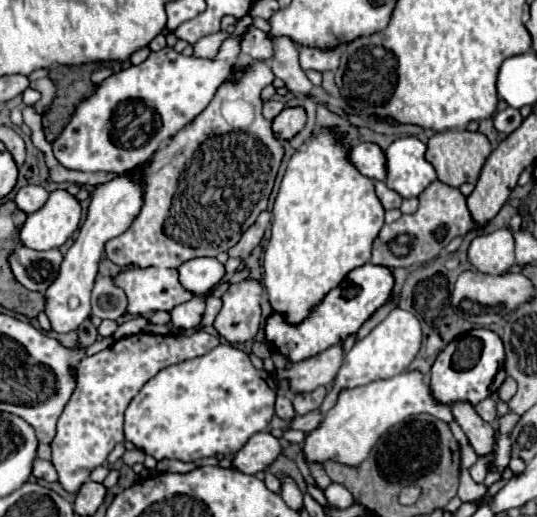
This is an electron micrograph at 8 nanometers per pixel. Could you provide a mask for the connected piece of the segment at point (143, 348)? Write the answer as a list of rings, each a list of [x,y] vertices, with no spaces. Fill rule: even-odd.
[[[198,332],[194,336],[136,334],[122,338],[114,342],[110,348],[82,360],[78,364],[76,390],[70,396],[58,420],[58,432],[52,440],[52,464],[58,472],[58,482],[62,484],[62,488],[70,494],[76,494],[84,480],[88,480],[90,472],[96,466],[104,464],[112,448],[124,440],[124,410],[128,402],[134,398],[134,394],[140,392],[140,388],[150,378],[154,378],[160,370],[164,370],[170,364],[204,356],[218,344],[218,338],[208,332]],[[120,396],[128,400],[120,402]],[[102,412],[110,412],[110,416],[104,418]]]

